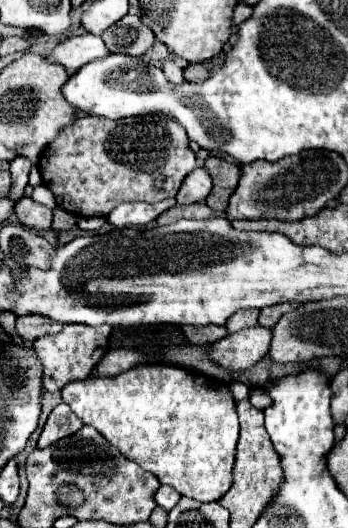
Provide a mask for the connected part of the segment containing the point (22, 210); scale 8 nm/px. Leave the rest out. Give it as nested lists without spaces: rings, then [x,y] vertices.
[[[22,197],[16,203],[16,215],[24,227],[30,229],[50,229],[52,225],[52,209],[46,205],[38,205],[32,197]]]

